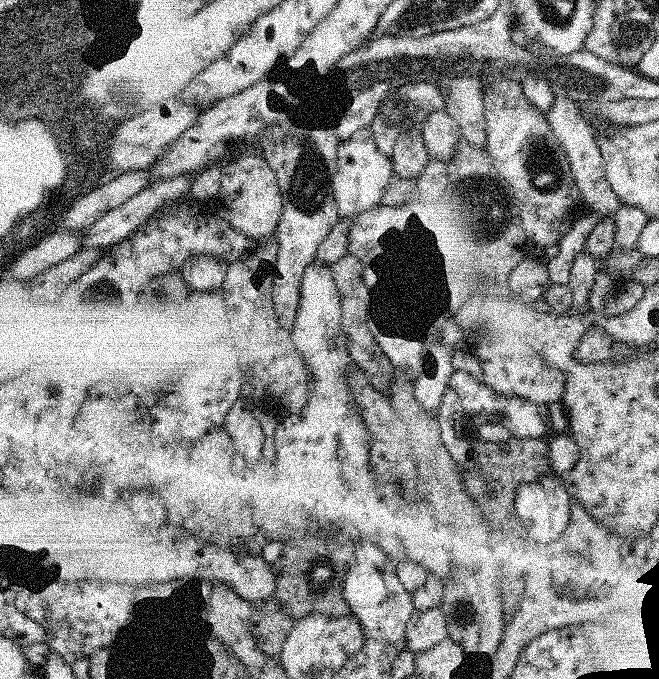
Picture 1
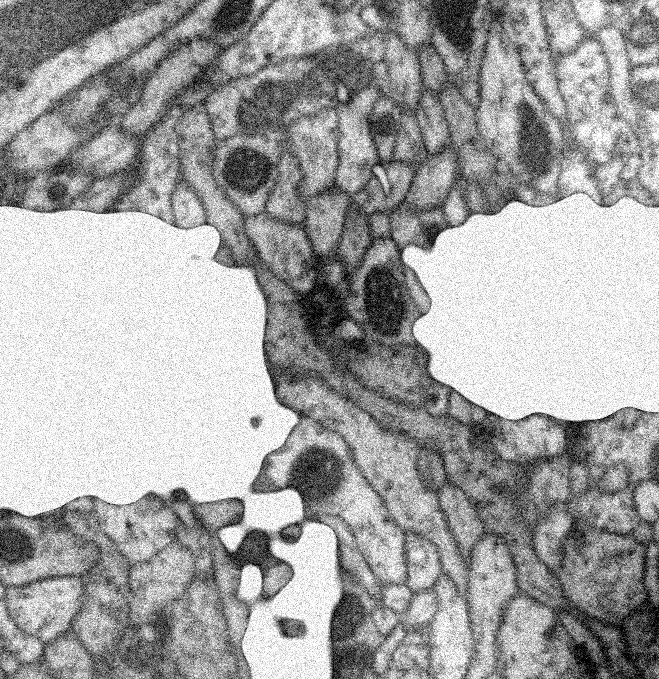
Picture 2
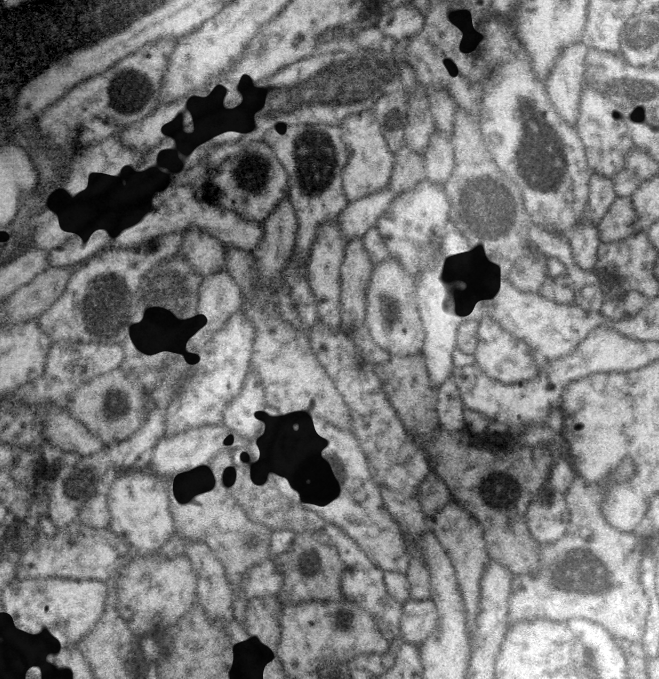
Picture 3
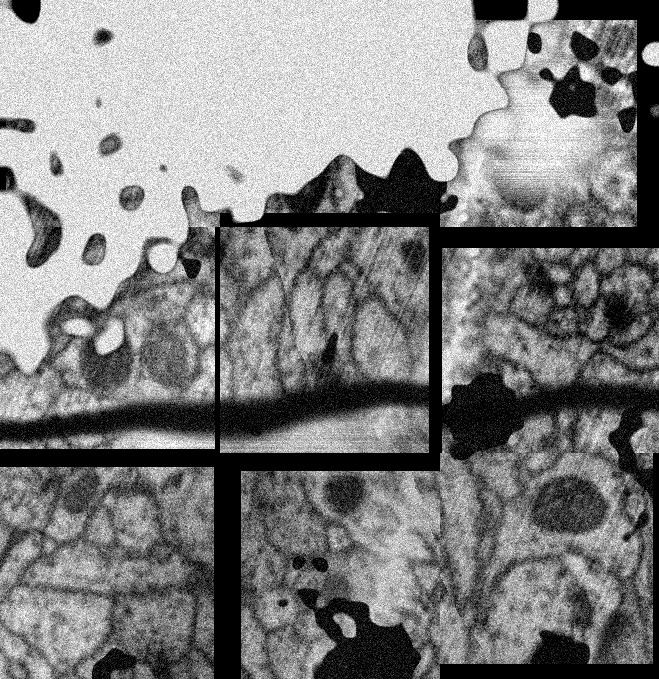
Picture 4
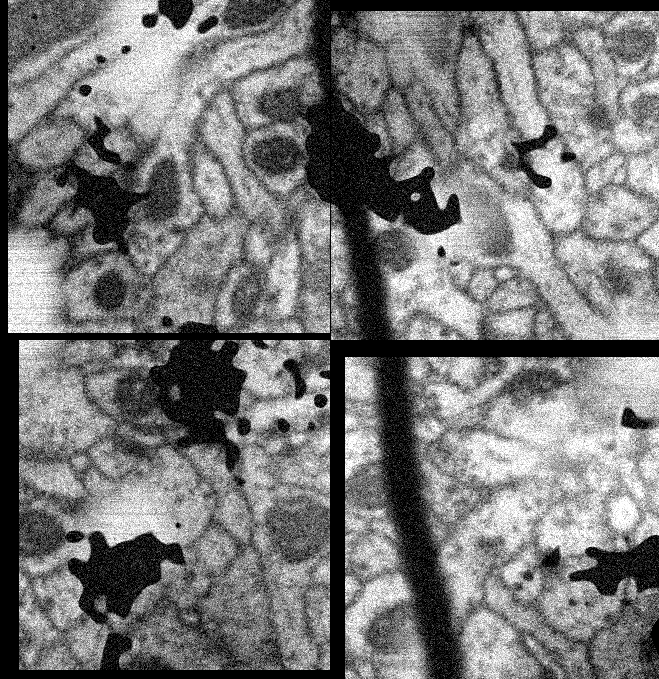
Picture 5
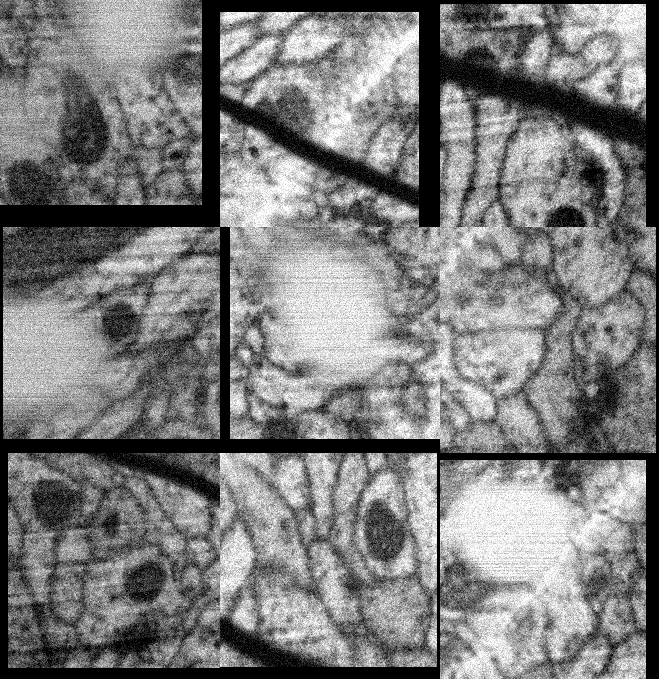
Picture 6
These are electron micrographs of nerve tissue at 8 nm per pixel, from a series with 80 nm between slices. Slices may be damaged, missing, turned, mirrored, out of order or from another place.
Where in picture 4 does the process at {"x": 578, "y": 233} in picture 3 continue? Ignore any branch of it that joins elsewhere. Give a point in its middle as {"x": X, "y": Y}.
{"x": 587, "y": 284}

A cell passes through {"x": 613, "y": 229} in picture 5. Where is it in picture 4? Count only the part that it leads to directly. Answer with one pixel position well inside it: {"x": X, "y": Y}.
{"x": 614, "y": 253}

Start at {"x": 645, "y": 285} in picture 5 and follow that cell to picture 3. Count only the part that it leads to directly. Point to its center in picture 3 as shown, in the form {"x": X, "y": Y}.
{"x": 632, "y": 263}

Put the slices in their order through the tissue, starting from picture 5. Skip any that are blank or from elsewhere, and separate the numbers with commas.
5, 2, 6, 3, 4, 1

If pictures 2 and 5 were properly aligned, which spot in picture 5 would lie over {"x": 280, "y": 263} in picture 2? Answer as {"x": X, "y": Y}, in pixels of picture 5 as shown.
{"x": 322, "y": 251}

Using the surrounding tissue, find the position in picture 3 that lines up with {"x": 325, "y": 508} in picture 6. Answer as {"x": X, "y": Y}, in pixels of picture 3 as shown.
{"x": 328, "y": 284}

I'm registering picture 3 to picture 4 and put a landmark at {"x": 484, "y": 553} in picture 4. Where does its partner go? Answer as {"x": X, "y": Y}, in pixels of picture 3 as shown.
{"x": 495, "y": 620}

